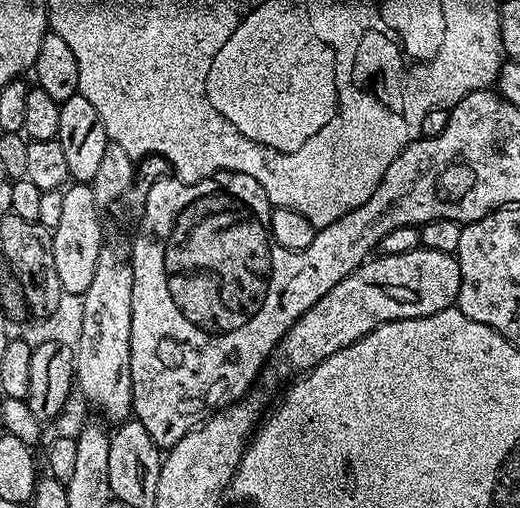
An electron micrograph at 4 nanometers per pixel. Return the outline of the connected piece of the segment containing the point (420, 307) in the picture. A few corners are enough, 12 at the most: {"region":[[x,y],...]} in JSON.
{"region":[[446,252],[380,254],[338,280],[274,351],[307,372],[394,320],[455,307]]}

